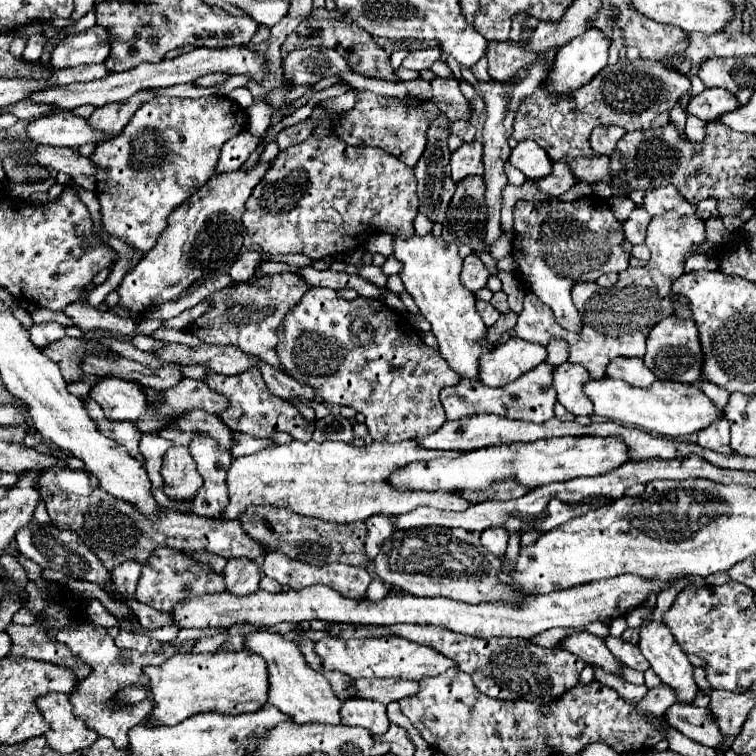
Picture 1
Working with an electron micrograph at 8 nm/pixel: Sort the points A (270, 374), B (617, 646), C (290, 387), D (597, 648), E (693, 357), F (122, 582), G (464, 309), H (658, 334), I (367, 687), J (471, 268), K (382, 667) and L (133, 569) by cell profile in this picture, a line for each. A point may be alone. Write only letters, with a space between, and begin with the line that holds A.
A C
B
D
E H
F L
G
I
J
K

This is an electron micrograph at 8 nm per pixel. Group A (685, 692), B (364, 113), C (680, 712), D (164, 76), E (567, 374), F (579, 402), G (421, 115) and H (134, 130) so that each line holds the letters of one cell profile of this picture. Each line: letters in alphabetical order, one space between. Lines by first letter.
A
B G
C
D
E F
H

